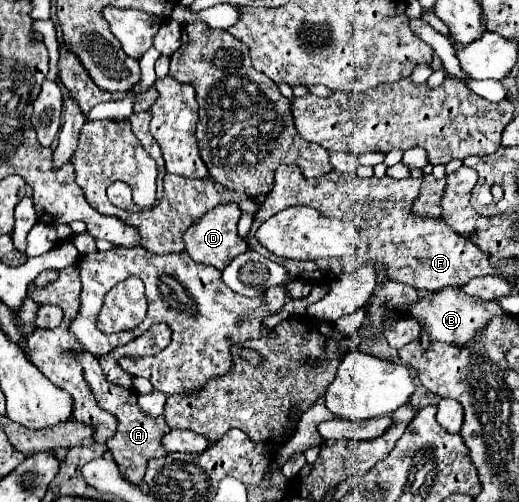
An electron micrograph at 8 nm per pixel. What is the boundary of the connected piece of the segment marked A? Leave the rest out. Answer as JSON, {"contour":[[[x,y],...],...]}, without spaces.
{"contour":[[[78,353],[76,359],[84,367],[84,379],[86,379],[88,387],[92,389],[92,393],[96,395],[98,405],[118,419],[118,429],[116,429],[114,437],[108,439],[108,443],[106,443],[108,451],[112,453],[116,465],[120,467],[120,473],[124,473],[124,479],[128,479],[134,485],[142,485],[148,459],[168,455],[168,451],[162,447],[162,437],[170,431],[168,423],[164,421],[162,415],[160,417],[150,417],[144,411],[140,411],[140,407],[136,403],[138,395],[132,389],[124,389],[124,387],[116,387],[116,385],[108,383],[104,373],[102,373],[102,369],[100,369],[100,363],[98,363],[98,359],[94,355]]]}

